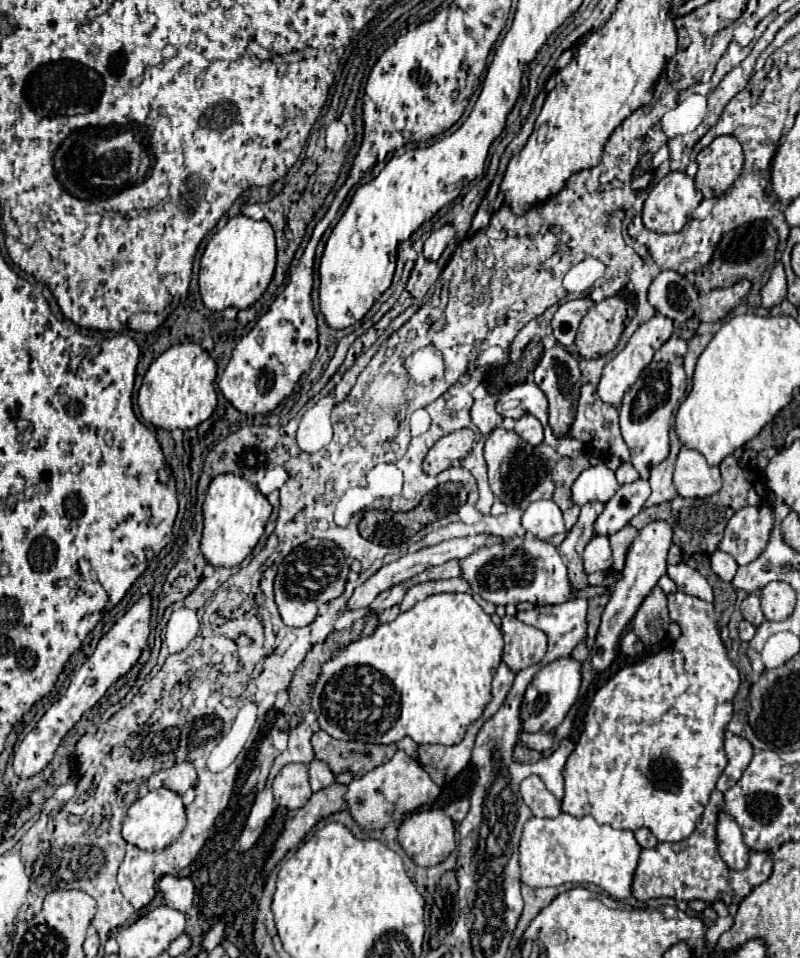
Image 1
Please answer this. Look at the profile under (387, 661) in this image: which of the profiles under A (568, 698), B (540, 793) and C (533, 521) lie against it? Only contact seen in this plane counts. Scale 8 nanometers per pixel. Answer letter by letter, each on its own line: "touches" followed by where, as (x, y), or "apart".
A: apart
B: apart
C: apart

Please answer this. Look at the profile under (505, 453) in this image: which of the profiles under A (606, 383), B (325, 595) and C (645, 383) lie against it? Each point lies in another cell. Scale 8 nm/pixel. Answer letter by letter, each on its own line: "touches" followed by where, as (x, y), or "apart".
A: apart
B: apart
C: apart

